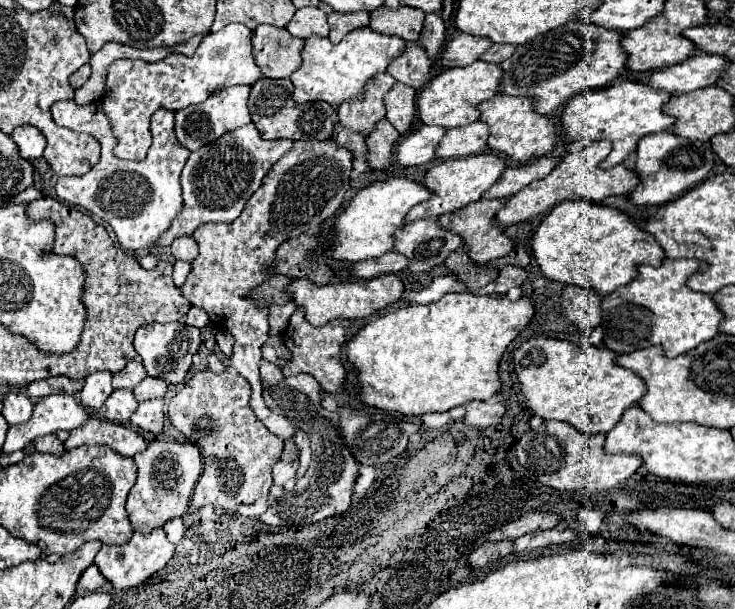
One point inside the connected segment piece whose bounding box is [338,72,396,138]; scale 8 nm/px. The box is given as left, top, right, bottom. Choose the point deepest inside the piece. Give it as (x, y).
(362, 116)

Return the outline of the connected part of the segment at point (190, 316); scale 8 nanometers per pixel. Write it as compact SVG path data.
M190 308L188 314L186 314L186 324L192 324L192 326L198 326L198 328L204 328L208 324L208 314L200 308Z

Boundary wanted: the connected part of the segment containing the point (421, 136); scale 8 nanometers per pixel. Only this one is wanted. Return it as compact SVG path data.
M420 126L412 134L398 140L396 160L402 166L420 166L436 158L436 148L446 134L444 128L438 126Z

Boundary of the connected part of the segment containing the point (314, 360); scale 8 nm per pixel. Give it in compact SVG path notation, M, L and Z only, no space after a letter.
M296 308L284 332L284 344L290 350L290 360L286 360L282 374L296 376L300 372L306 372L312 374L326 392L334 394L344 390L346 368L340 360L340 348L346 342L346 336L348 336L348 328L344 328L340 320L330 320L324 326L310 326L310 322L306 320L306 312L300 312L300 308Z

